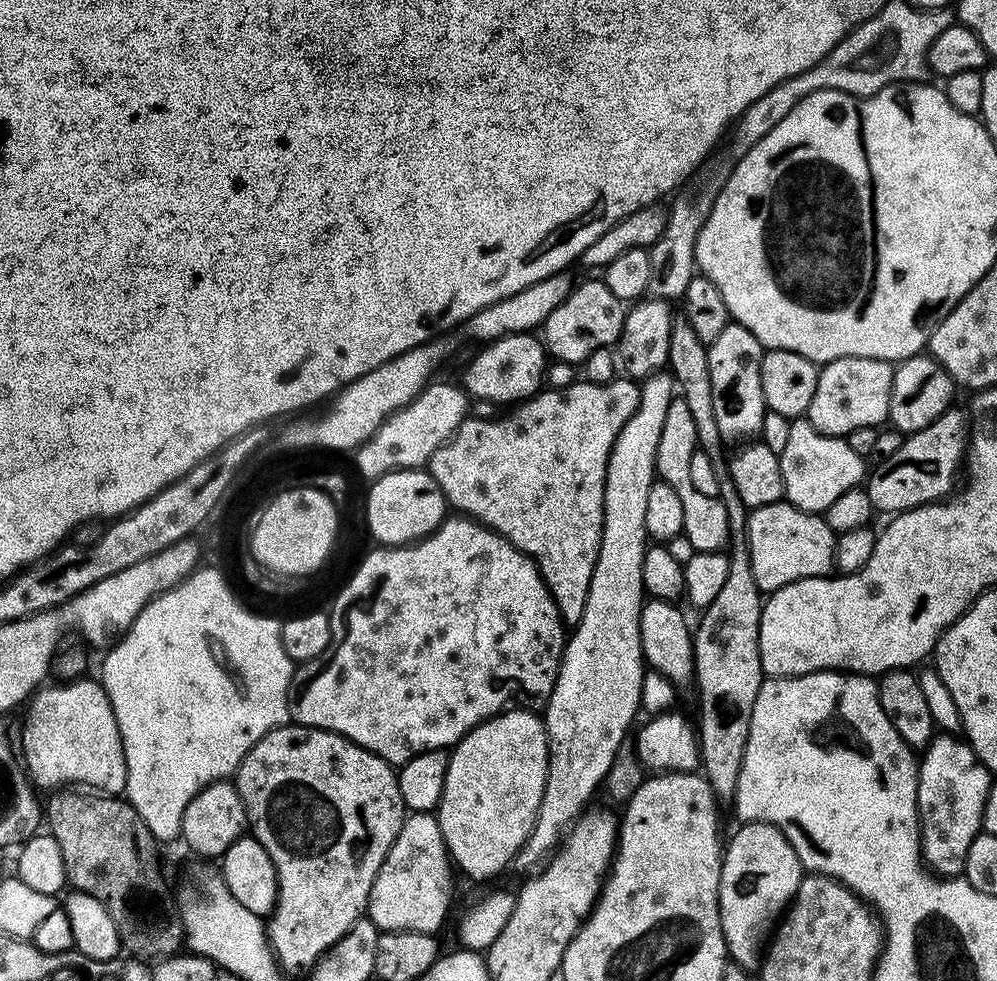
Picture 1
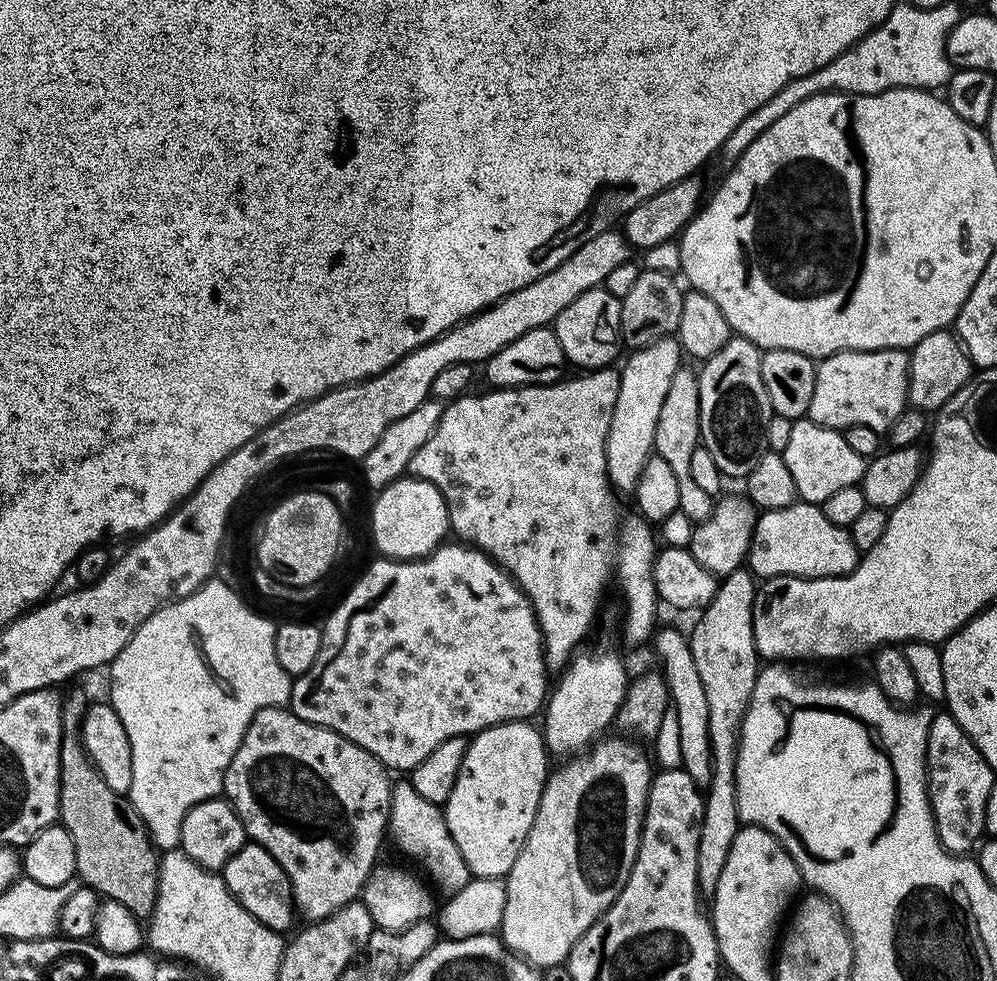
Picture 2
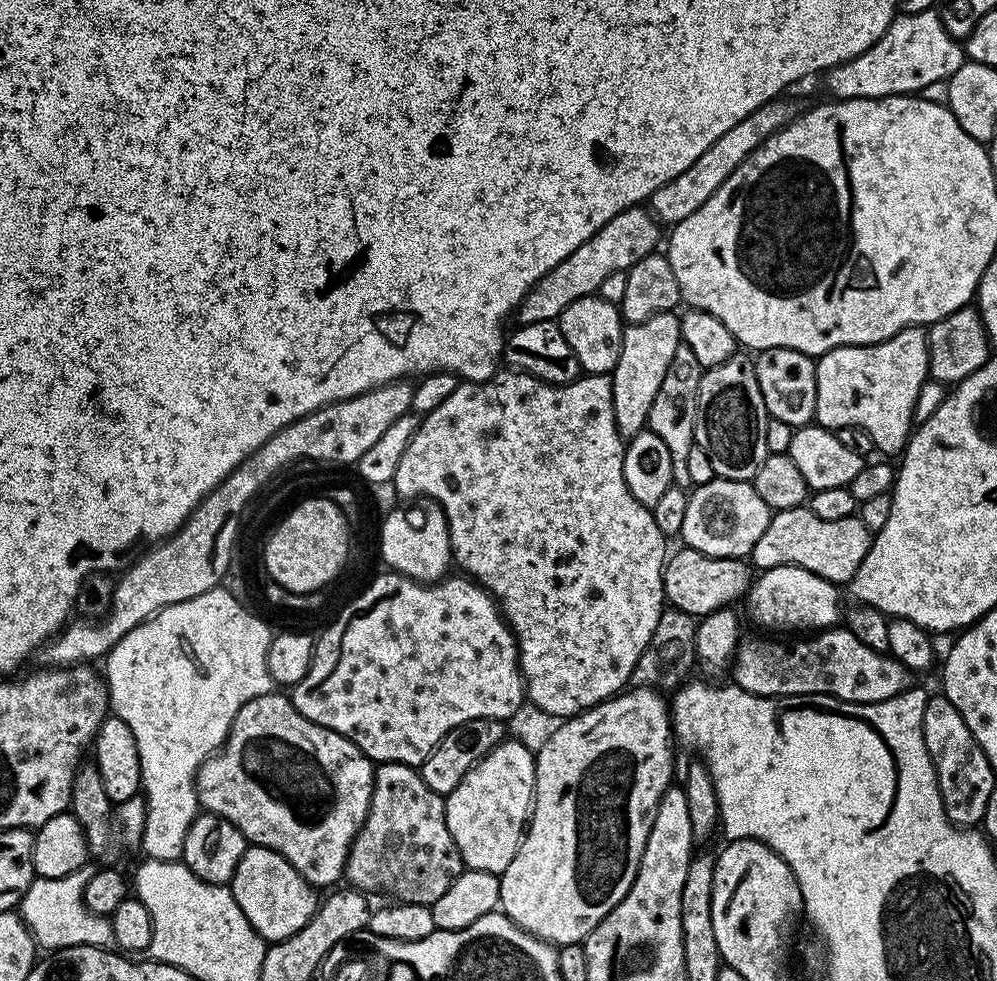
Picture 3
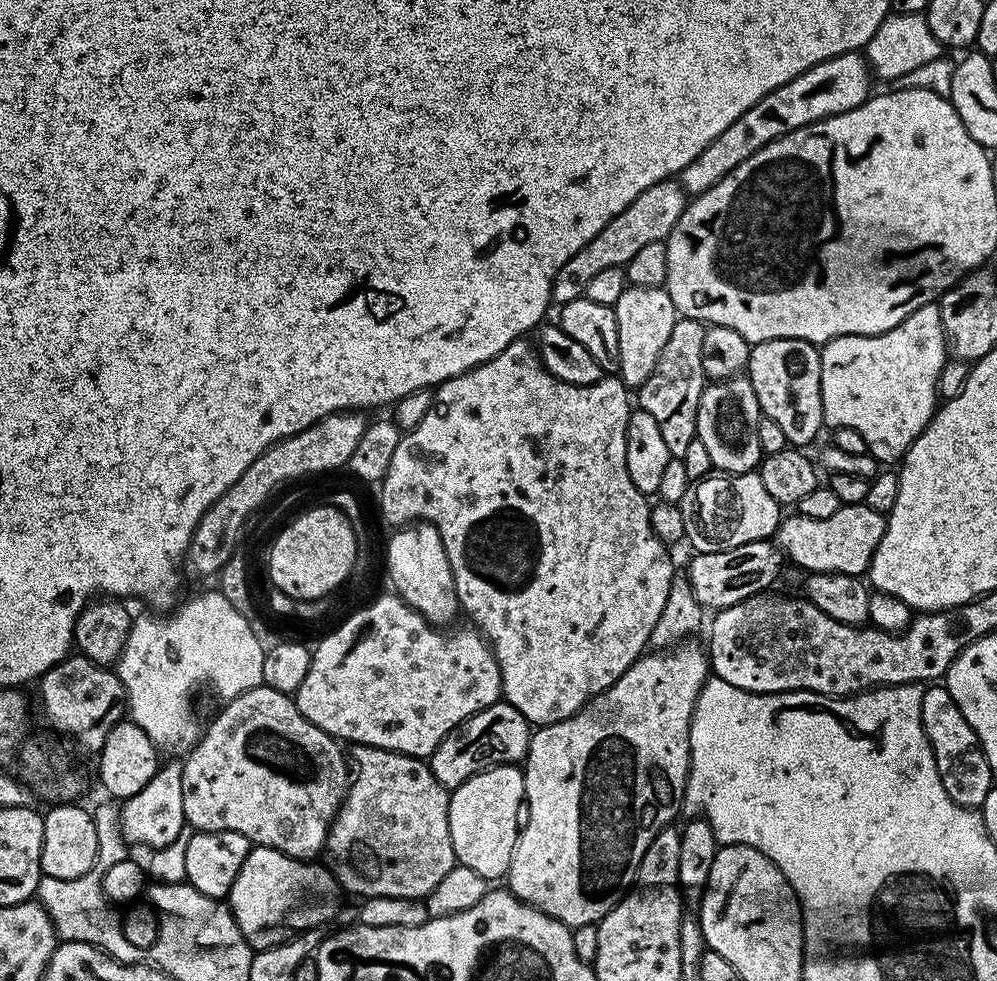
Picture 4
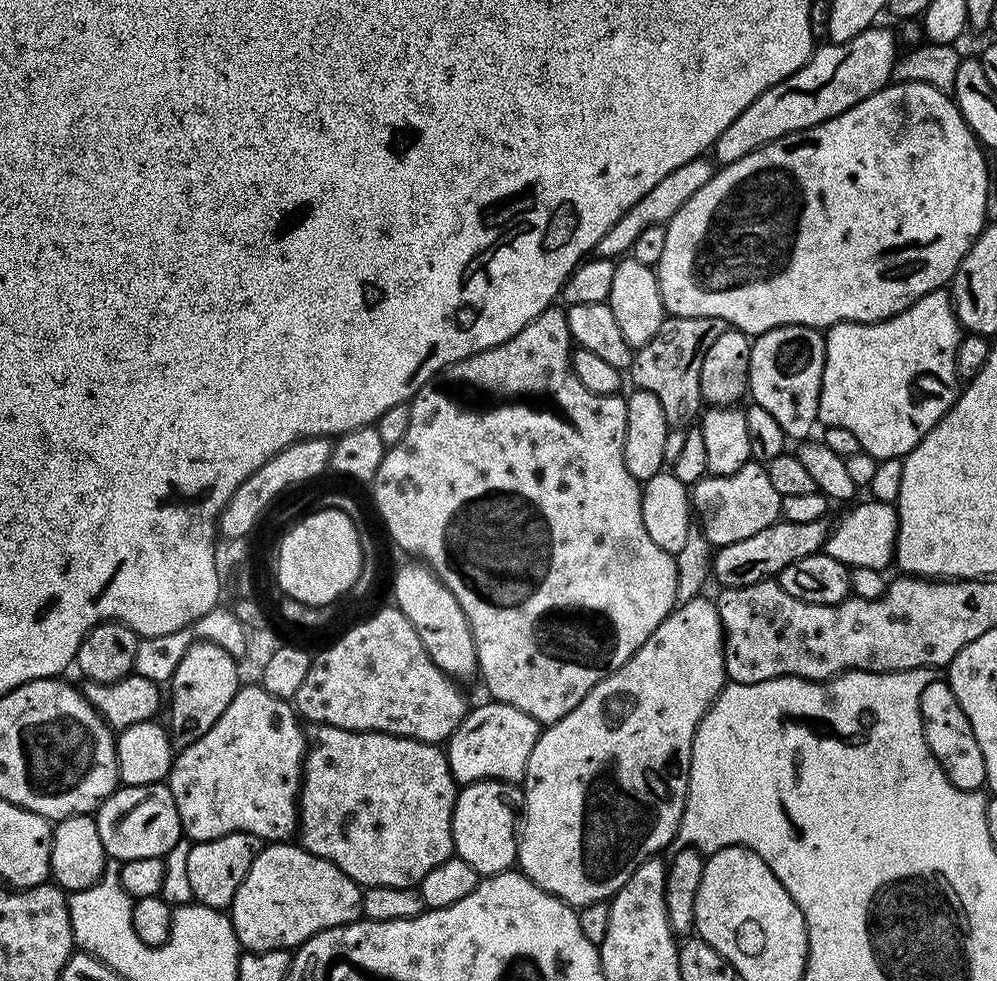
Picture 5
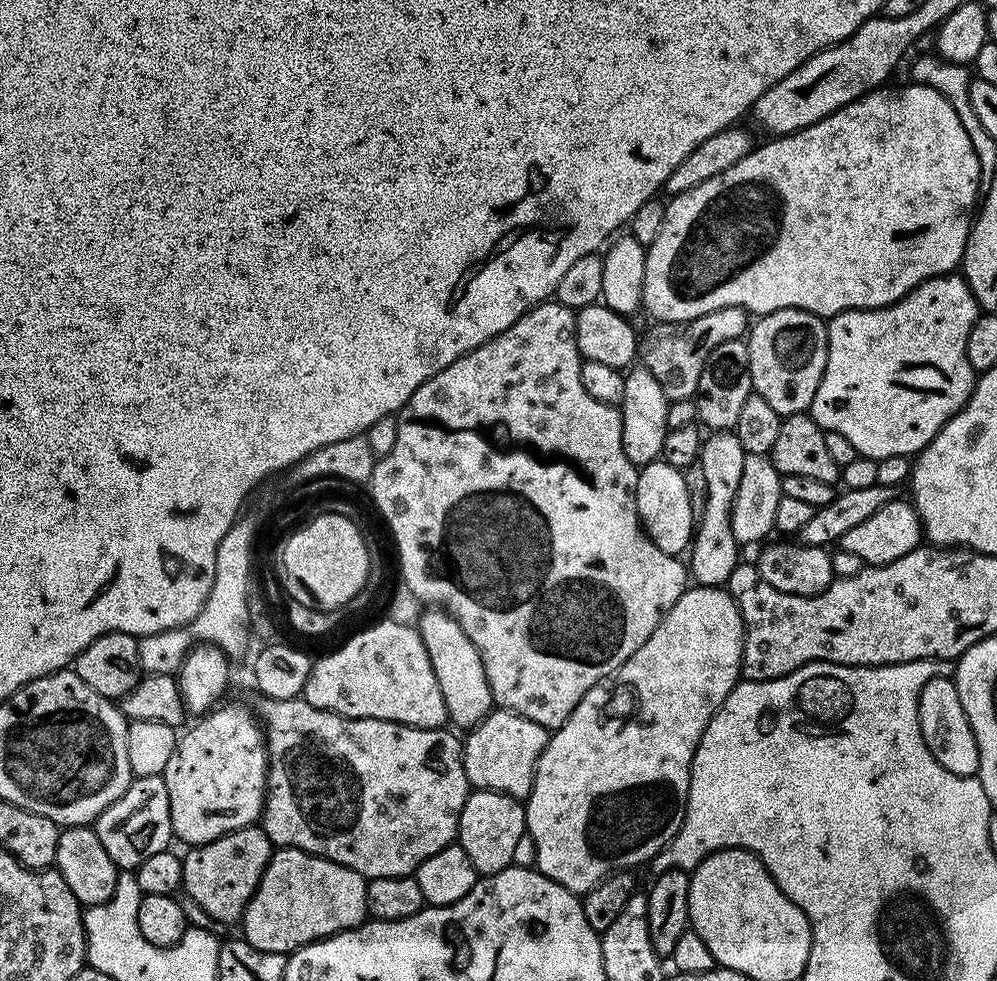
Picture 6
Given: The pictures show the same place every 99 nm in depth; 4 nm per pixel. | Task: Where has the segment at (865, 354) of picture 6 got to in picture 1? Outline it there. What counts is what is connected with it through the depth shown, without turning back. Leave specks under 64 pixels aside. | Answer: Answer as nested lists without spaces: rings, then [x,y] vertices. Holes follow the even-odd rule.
[[[847,356],[830,361],[819,369],[818,386],[806,419],[822,434],[841,438],[858,426],[883,425],[888,420],[893,371],[889,361],[874,358]]]

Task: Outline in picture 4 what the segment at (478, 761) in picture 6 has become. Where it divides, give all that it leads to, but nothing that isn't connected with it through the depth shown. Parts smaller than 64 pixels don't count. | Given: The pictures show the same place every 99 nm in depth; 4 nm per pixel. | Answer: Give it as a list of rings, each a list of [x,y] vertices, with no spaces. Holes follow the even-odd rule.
[[[507,702],[491,704],[486,710],[476,712],[469,720],[465,720],[432,751],[430,767],[434,778],[438,778],[443,788],[451,790],[462,786],[462,782],[470,779],[475,772],[485,772],[488,768],[496,767],[497,764],[519,765],[528,755],[528,744],[532,740],[532,734],[533,729],[528,720],[514,706],[510,706]]]

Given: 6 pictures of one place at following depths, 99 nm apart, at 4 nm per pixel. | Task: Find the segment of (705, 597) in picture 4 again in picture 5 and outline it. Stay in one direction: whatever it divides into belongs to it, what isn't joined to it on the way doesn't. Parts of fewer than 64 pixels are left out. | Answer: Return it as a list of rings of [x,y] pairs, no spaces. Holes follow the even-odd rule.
[[[781,519],[775,524],[766,526],[766,530],[758,530],[758,534],[750,534],[750,538],[742,538],[742,542],[721,544],[711,557],[711,575],[716,578],[717,585],[726,588],[750,586],[759,580],[771,580],[790,562],[798,562],[798,558],[806,558],[810,554],[821,551],[828,540],[830,524],[827,519],[818,522],[790,522]]]

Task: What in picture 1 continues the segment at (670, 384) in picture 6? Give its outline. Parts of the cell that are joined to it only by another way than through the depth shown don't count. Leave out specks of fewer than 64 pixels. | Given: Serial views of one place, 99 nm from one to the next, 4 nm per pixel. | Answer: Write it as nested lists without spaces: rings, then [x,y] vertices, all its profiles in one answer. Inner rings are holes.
[[[673,398],[670,402],[670,410],[666,410],[666,422],[662,425],[662,436],[658,438],[658,454],[656,455],[656,475],[663,483],[670,485],[674,494],[682,501],[682,522],[684,523],[683,536],[690,538],[690,546],[694,546],[697,552],[719,552],[729,543],[732,527],[728,521],[726,506],[715,496],[702,494],[693,485],[690,478],[690,458],[698,450],[696,443],[696,427],[694,426],[694,414],[690,414],[690,406],[682,398]]]

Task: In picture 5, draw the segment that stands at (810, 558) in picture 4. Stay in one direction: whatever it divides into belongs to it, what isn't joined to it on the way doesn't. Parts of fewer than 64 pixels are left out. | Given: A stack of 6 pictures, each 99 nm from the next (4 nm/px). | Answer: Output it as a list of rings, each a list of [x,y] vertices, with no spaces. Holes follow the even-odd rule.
[[[871,498],[865,500],[865,504],[853,503],[851,505],[853,508],[837,524],[831,525],[828,540],[822,550],[830,558],[842,562],[849,570],[869,568],[875,572],[884,572],[887,564],[893,563],[896,554],[898,534],[896,506]]]

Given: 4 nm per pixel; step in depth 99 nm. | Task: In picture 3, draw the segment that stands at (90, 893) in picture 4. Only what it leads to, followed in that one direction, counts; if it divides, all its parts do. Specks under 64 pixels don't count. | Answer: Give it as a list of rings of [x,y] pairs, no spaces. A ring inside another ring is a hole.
[[[74,870],[66,878],[36,878],[20,900],[18,915],[32,932],[41,949],[73,948],[74,946],[94,946],[111,949],[115,945],[111,919],[94,914],[84,901],[84,887],[90,882],[88,872]]]

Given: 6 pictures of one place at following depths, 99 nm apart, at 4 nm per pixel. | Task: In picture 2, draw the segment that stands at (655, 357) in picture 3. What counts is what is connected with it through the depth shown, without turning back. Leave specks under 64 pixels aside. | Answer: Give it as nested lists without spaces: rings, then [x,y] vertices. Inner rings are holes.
[[[676,338],[656,340],[647,348],[638,348],[631,353],[632,357],[625,362],[624,368],[619,369],[620,389],[618,398],[614,402],[614,414],[610,418],[610,430],[606,438],[606,466],[608,467],[608,482],[617,493],[635,493],[636,483],[642,474],[642,466],[646,466],[648,457],[653,455],[656,443],[654,442],[654,430],[658,430],[658,414],[662,410],[662,401],[666,399],[666,393],[670,391],[670,382],[674,374],[682,367],[682,349],[680,341]]]

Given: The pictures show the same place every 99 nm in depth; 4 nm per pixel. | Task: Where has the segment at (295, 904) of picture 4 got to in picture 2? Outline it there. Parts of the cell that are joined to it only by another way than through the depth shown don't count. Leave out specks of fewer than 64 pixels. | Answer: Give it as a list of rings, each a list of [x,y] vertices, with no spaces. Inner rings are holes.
[[[251,842],[244,845],[222,869],[224,885],[230,894],[248,911],[254,919],[270,930],[284,934],[298,913],[292,899],[292,887],[278,862],[261,844]]]

